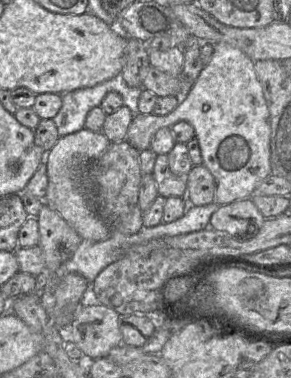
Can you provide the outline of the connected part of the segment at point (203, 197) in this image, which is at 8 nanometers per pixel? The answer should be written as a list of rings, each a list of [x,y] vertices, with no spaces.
[[[194,165],[186,177],[189,205],[202,206],[215,200],[216,183],[213,175],[204,165]]]

